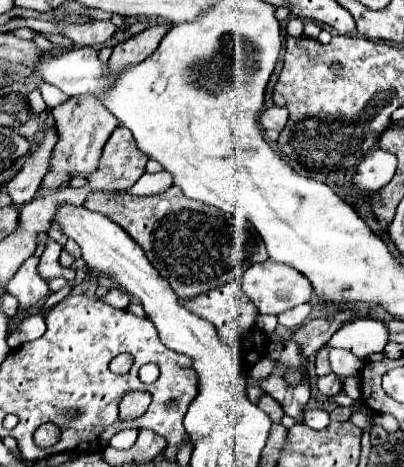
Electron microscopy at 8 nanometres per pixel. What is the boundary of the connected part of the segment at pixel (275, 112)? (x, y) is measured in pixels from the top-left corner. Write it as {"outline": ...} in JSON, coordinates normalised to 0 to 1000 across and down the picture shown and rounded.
{"outline":[[[691,227],[661,231],[661,236],[646,244],[646,266],[651,266],[656,278],[686,278],[686,283],[696,283],[700,270],[710,270],[710,257],[715,257],[710,236],[700,236],[700,231],[691,231]]]}

